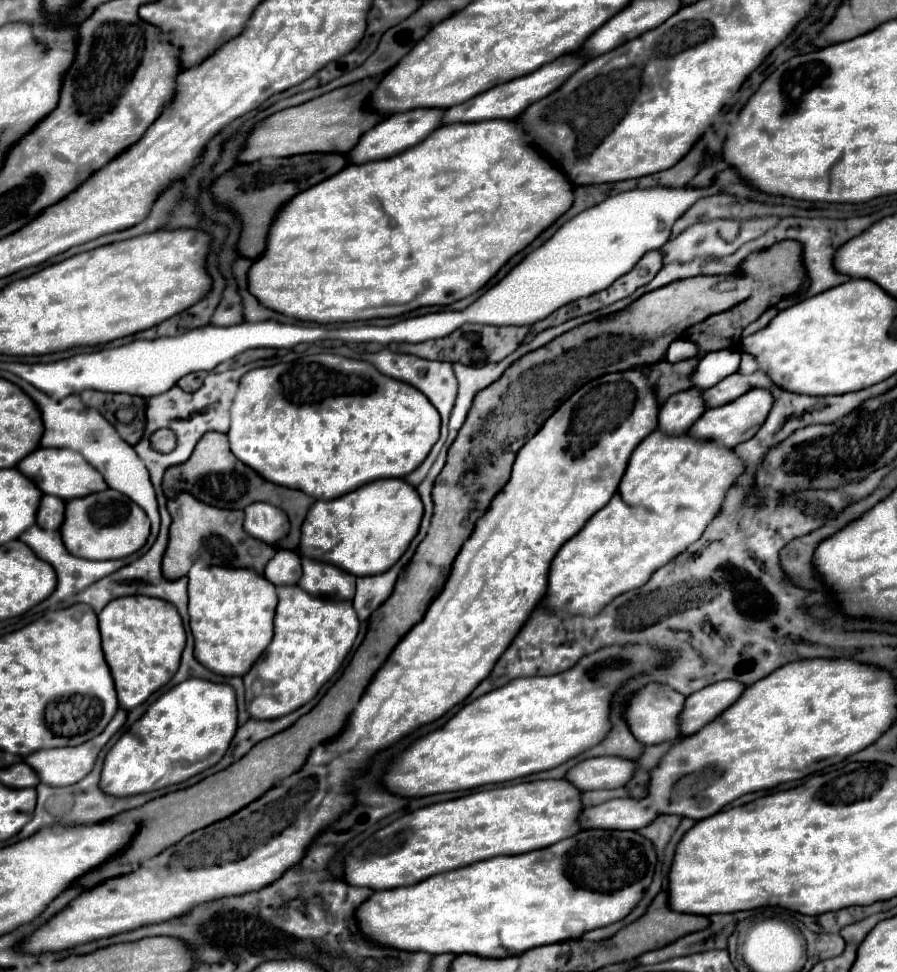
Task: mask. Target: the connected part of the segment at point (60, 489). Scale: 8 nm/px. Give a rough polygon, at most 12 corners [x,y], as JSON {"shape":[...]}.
{"shape":[[38,448],[16,468],[44,494],[108,488],[80,452]]}

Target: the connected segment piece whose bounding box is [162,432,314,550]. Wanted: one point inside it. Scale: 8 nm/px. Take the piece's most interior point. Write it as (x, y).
(215, 476)

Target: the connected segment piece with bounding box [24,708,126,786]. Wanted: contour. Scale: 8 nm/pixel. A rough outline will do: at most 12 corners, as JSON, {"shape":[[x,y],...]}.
{"shape":[[120,708],[96,738],[76,748],[40,750],[26,762],[42,784],[72,786],[124,724]]}

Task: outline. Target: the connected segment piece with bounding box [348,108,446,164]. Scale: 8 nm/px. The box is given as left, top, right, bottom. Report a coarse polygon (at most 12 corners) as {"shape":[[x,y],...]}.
{"shape":[[442,108],[392,114],[348,152],[352,164],[390,158],[426,140]]}

